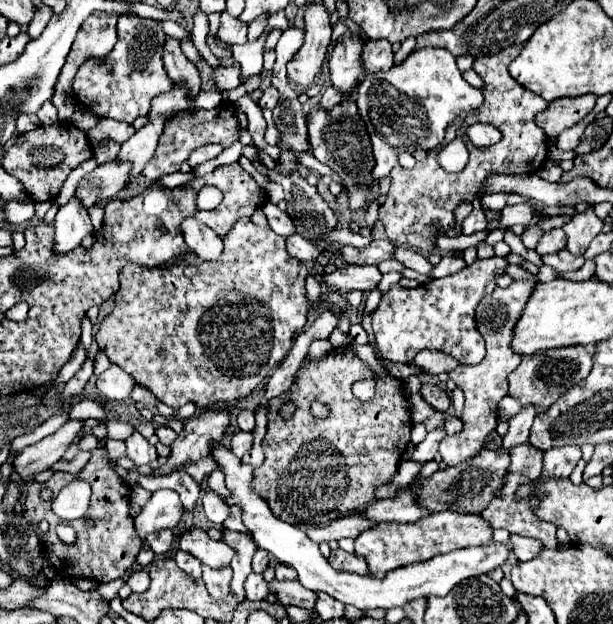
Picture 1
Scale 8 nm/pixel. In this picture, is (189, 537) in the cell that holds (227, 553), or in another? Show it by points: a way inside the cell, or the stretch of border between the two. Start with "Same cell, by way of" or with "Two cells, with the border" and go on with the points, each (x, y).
Same cell, by way of (210, 556)

